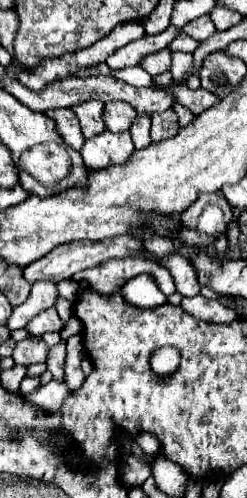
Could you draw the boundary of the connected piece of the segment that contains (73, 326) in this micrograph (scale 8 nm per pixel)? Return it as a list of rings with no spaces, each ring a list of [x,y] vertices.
[[[73,315],[69,322],[67,323],[66,327],[60,332],[61,336],[64,340],[69,339],[71,336],[75,334],[80,334],[82,331],[82,325],[80,320]]]

